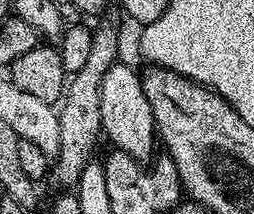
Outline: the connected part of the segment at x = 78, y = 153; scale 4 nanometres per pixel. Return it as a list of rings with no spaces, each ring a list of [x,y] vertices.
[[[110,26],[97,27],[94,30],[92,49],[88,51],[88,60],[84,60],[84,68],[80,72],[69,75],[60,102],[58,119],[60,120],[60,148],[52,162],[52,178],[62,185],[62,188],[74,188],[78,177],[86,170],[90,157],[94,154],[94,145],[102,134],[100,120],[100,84],[104,80],[104,72],[119,61],[118,34]]]

